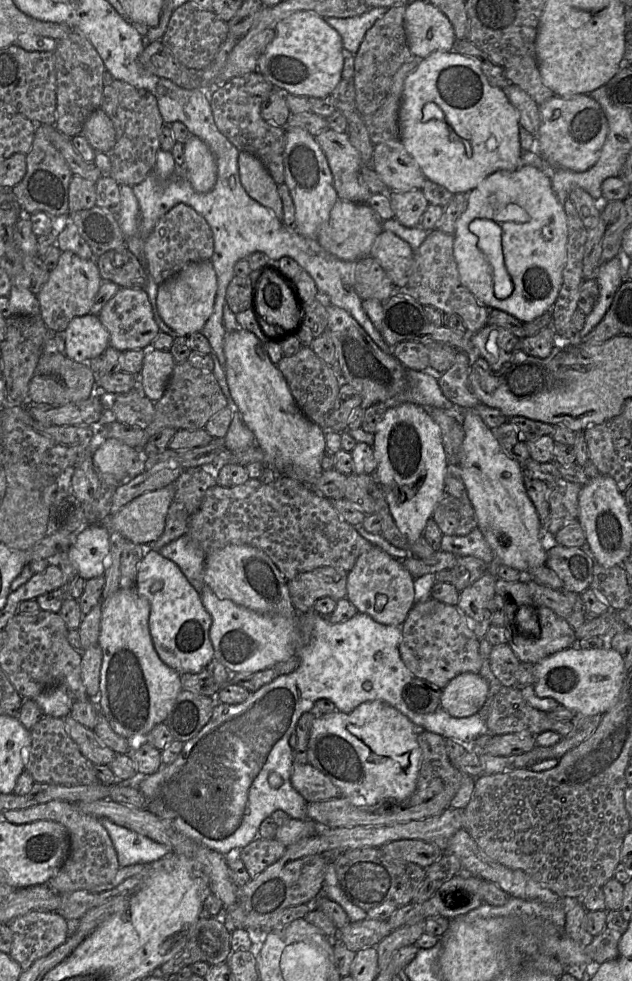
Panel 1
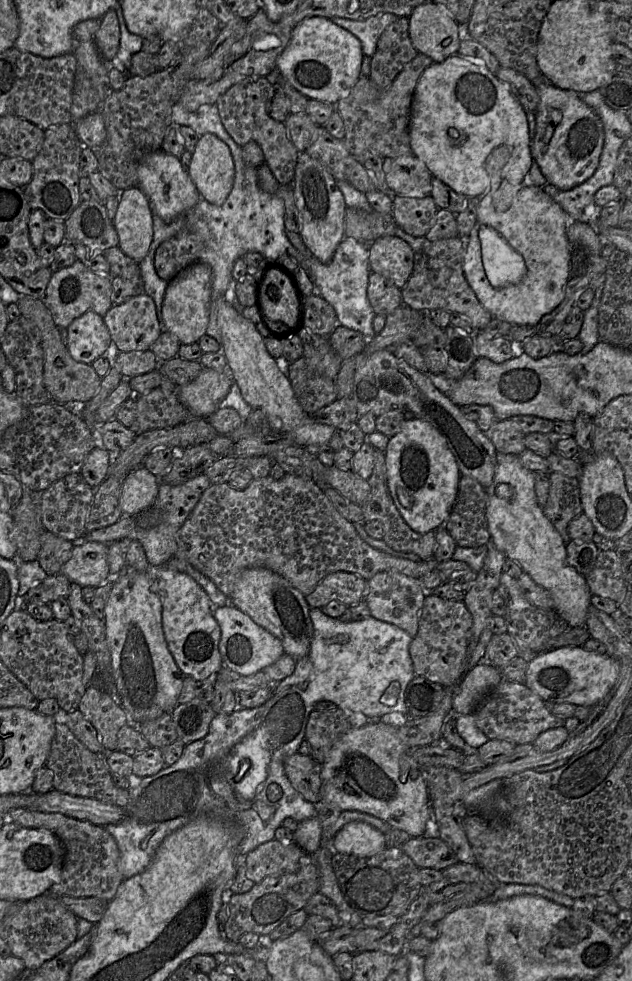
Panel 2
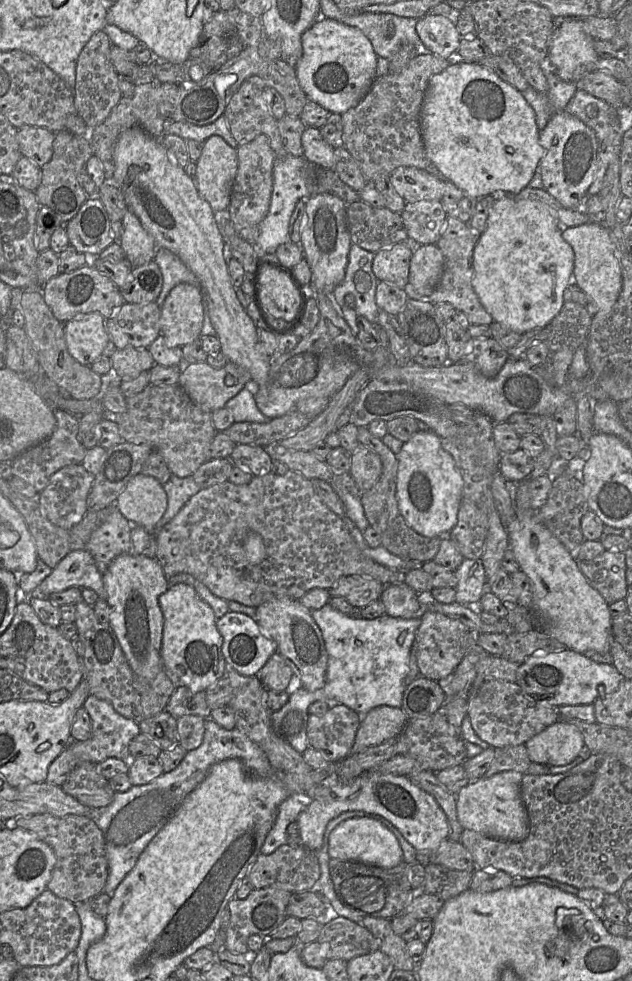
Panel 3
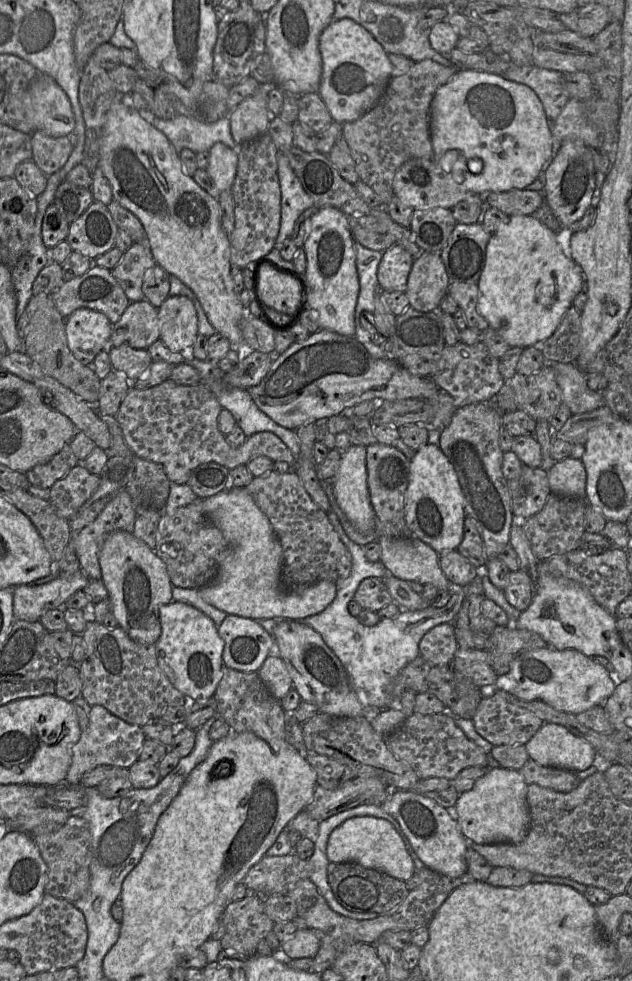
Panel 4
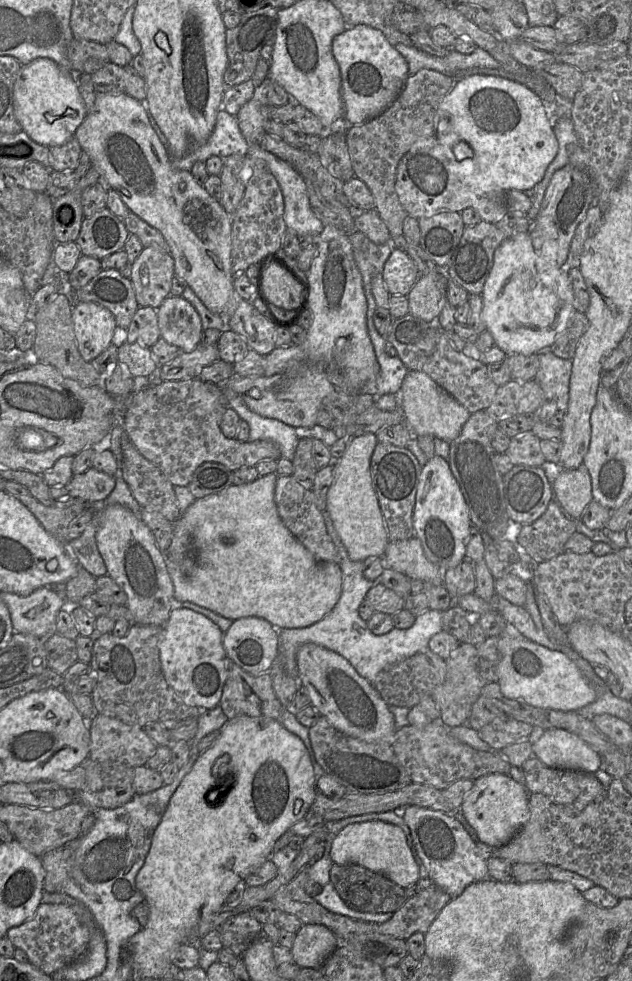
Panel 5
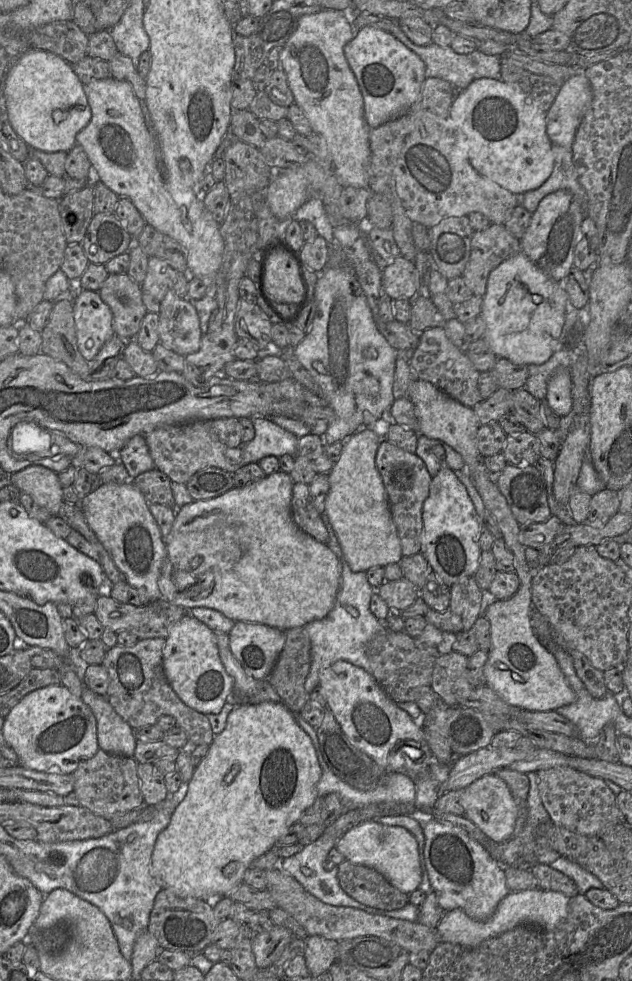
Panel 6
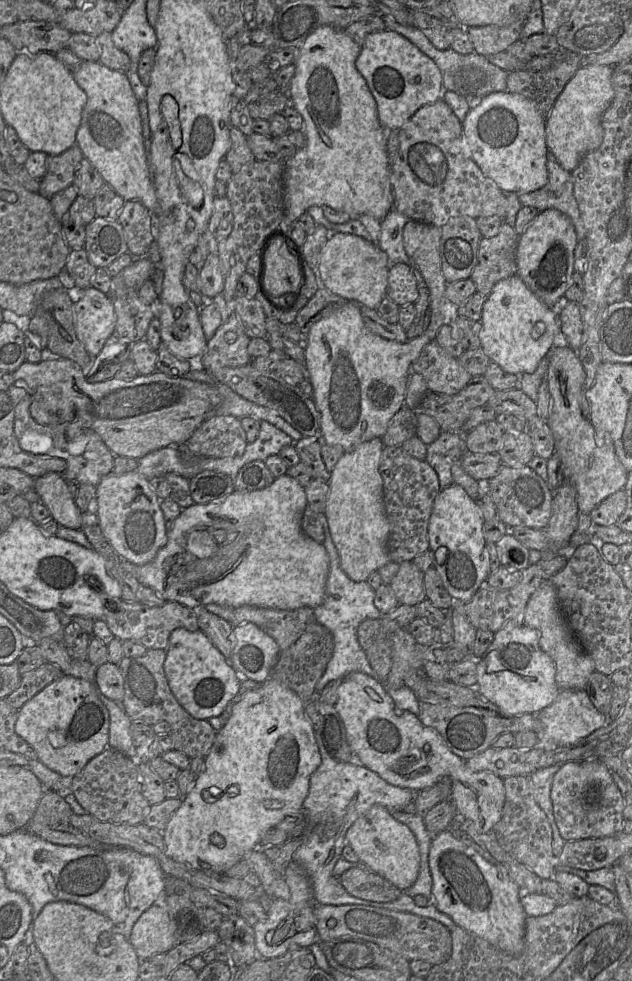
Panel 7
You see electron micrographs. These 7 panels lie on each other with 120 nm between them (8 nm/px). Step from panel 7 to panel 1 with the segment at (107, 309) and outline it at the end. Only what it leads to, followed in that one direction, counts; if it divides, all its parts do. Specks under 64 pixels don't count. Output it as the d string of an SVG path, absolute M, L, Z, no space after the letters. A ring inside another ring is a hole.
M97 315L73 318L64 333L65 355L78 363L103 354L109 346L109 333Z

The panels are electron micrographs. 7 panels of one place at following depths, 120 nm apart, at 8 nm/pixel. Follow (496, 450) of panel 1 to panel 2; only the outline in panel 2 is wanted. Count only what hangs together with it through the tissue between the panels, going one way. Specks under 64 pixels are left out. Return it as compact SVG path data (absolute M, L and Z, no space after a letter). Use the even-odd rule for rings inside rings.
M497 452L496 459L493 482L485 489L491 542L550 593L554 611L570 627L585 626L592 594L586 578L568 563L566 544L537 501L535 473L521 464L518 455Z

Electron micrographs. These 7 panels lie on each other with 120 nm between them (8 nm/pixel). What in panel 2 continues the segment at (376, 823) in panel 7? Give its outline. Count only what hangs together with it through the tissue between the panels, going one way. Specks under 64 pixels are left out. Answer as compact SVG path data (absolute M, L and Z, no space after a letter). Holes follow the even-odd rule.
M362 821L345 824L334 836L333 851L360 857L374 856L388 847L380 830Z

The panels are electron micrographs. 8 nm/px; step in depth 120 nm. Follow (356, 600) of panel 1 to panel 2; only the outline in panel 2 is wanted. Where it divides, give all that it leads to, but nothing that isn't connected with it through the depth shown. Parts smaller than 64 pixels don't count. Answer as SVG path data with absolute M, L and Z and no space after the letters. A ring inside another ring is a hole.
M393 570L376 573L367 580L368 593L364 602L368 605L371 617L393 624L406 631L412 638L417 634L420 612L426 598L421 581Z

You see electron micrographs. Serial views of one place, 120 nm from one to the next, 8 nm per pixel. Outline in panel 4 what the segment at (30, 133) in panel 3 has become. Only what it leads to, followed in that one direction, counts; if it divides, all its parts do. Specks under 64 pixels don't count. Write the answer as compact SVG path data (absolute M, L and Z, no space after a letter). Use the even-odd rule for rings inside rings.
M43 131L31 133L32 160L48 177L61 170L74 149L71 136L52 137Z

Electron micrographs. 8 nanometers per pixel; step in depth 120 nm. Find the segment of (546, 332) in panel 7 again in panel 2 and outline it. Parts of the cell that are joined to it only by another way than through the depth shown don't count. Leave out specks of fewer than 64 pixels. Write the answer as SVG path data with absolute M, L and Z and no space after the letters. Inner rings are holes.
M522 185L522 187L518 190L517 194L512 200L510 207L504 212L497 212L493 206L493 196L494 192L488 191L481 199L477 209L477 223L475 224L474 228L471 230L470 234L465 240L465 255L463 260L463 271L465 278L473 291L475 292L479 302L482 306L495 318L506 321L512 325L528 325L528 326L537 326L540 322L541 318L550 313L553 309L555 309L563 299L564 296L564 289L566 284L570 278L570 258L571 258L571 244L567 238L567 228L571 222L576 222L576 220L571 220L567 213L561 208L561 206L555 202L545 191L542 187L537 187L535 185ZM481 225L486 225L495 229L508 243L509 245L515 249L524 259L526 265L526 274L522 278L522 280L516 285L506 285L504 287L496 288L490 284L490 280L487 274L486 267L483 263L483 258L481 254L481 243L478 237L478 231Z

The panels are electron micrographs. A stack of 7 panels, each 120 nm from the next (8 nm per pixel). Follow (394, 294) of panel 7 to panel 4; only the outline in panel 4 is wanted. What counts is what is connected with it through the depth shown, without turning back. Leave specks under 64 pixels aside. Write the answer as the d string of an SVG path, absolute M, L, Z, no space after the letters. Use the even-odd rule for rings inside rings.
M398 243L383 251L377 271L380 289L391 292L406 292L407 281L414 259Z

